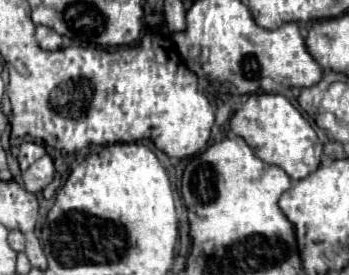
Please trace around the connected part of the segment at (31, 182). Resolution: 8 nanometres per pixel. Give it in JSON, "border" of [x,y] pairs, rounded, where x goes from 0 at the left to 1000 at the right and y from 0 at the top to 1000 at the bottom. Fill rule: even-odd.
{"border":[[[123,564],[117,578],[106,578],[106,593],[95,593],[66,629],[66,673],[77,695],[106,702],[106,695],[123,695],[152,658],[152,636],[158,636],[158,615],[152,615],[146,571]]]}

